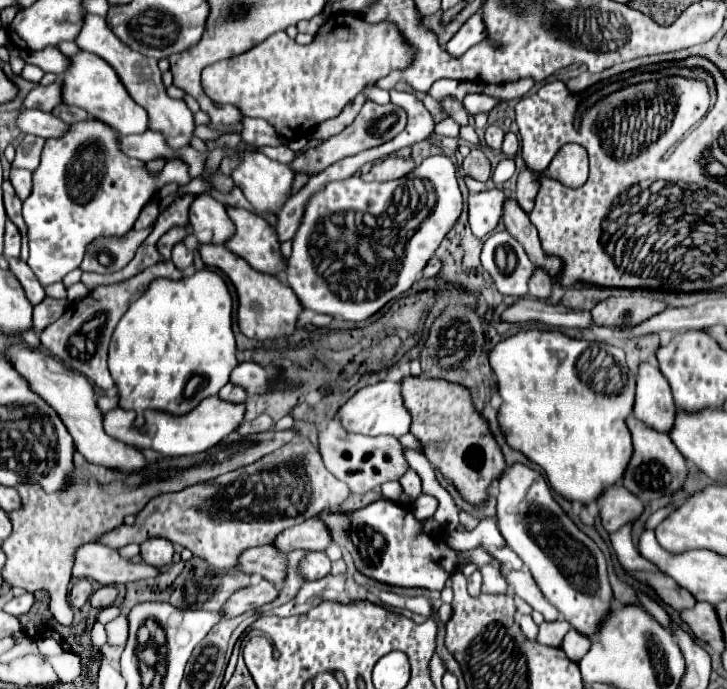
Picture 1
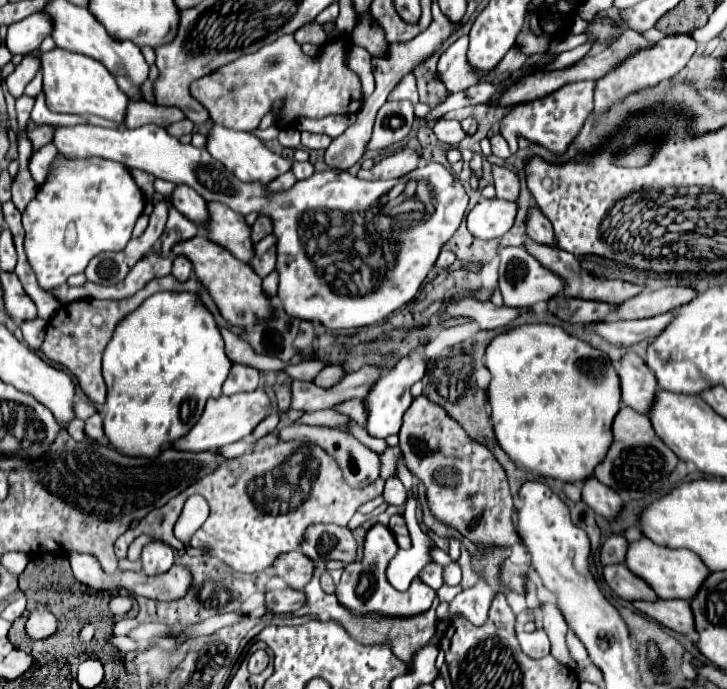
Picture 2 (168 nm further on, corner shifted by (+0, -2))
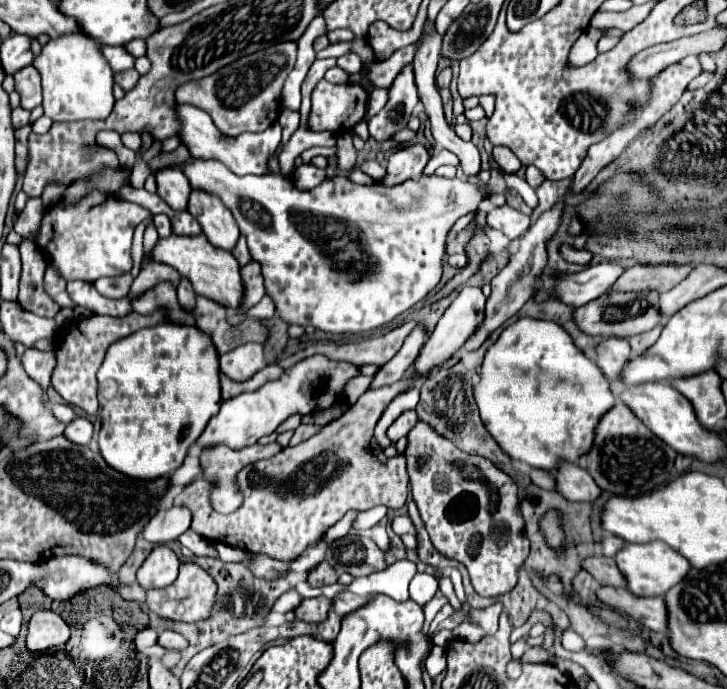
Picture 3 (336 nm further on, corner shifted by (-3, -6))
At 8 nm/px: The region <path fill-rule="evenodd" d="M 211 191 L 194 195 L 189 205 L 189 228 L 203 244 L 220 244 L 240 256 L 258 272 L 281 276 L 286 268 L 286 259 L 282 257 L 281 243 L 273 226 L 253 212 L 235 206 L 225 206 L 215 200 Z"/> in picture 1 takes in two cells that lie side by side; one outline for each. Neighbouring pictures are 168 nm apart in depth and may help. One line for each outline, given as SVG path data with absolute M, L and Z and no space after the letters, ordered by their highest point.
M210 192L194 195L189 205L189 228L200 243L225 245L234 234L234 224L226 206L215 200Z
M226 206L226 212L234 224L234 234L225 241L225 247L240 256L247 264L258 272L281 276L286 268L286 259L282 257L281 243L278 240L277 231L273 226L253 212L235 206Z

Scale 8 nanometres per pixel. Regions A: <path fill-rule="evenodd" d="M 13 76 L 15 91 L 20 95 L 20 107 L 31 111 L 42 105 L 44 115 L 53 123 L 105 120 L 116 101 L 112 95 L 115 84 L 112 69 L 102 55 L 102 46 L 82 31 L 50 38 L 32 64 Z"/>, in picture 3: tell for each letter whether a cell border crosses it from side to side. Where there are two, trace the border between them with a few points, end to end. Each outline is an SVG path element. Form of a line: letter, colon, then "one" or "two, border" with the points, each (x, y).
A: two, border (31, 64), (40, 76), (41, 104)

